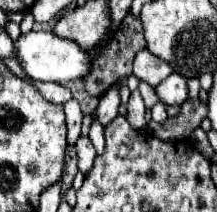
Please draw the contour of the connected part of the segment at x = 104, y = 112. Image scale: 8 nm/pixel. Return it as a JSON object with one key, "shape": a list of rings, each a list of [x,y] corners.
{"shape":[[[116,84],[100,98],[100,104],[96,108],[98,122],[102,126],[108,126],[118,116],[118,106],[120,106],[120,98],[118,98],[118,84]]]}

